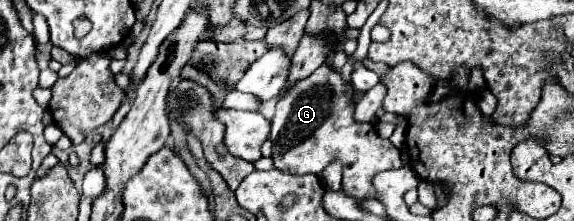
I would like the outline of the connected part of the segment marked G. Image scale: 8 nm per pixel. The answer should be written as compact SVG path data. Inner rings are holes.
M322 64L308 78L294 82L276 102L270 140L274 142L272 158L278 170L292 174L322 174L334 162L342 162L342 190L348 196L376 198L372 178L376 172L402 168L400 150L378 136L376 126L354 120L354 86L342 78L330 64Z

